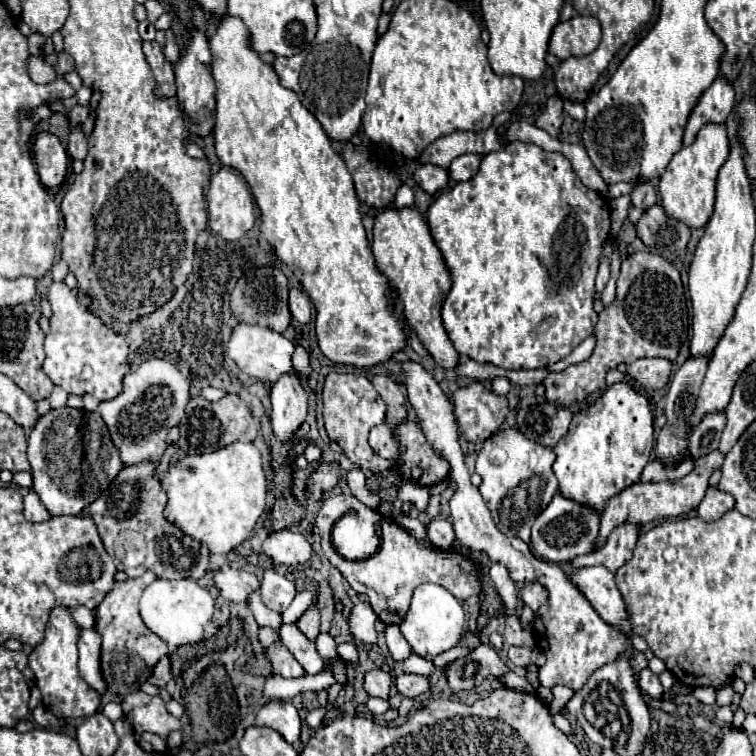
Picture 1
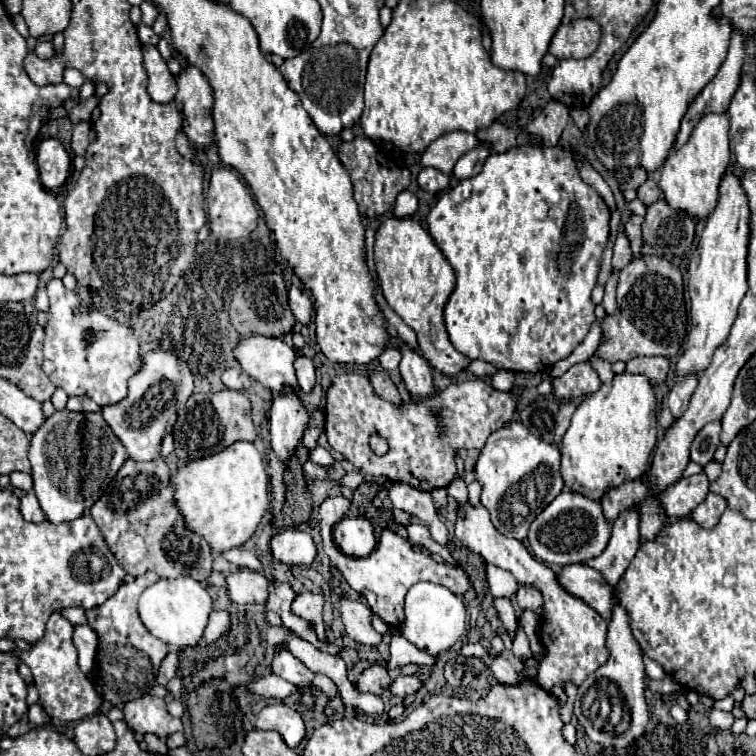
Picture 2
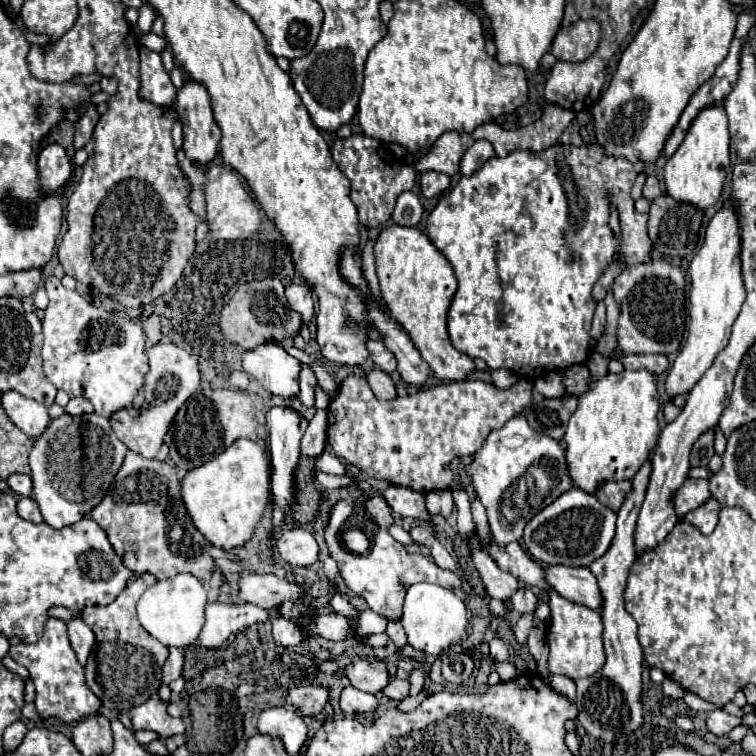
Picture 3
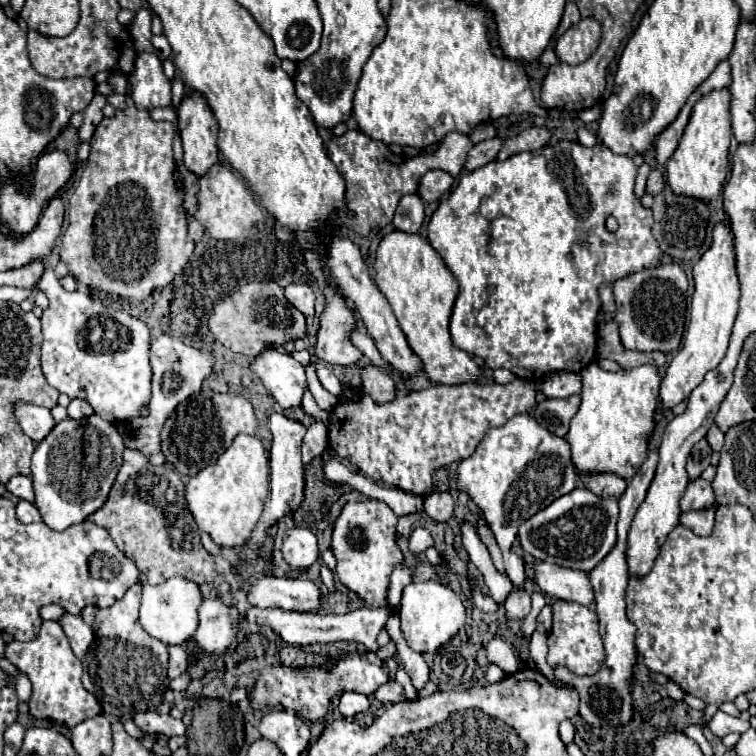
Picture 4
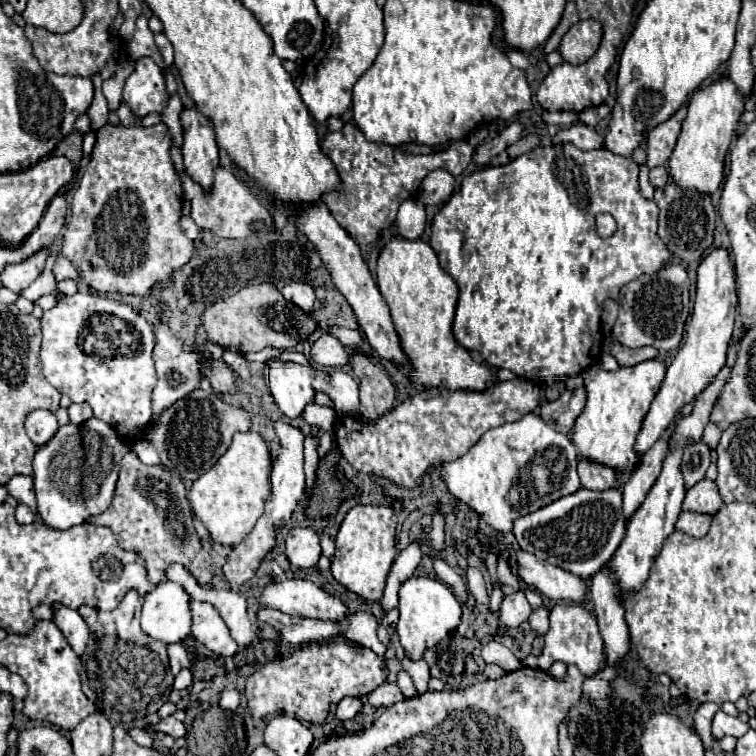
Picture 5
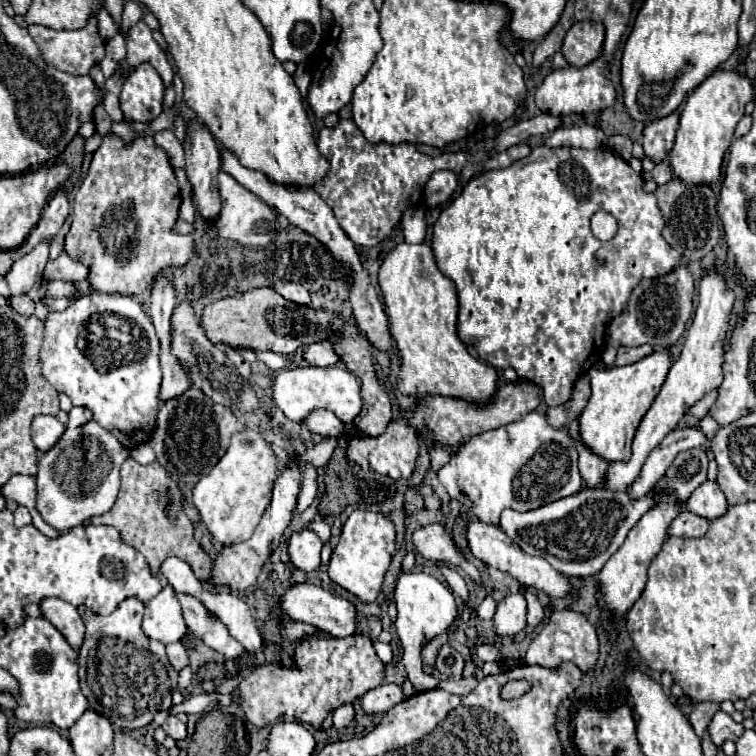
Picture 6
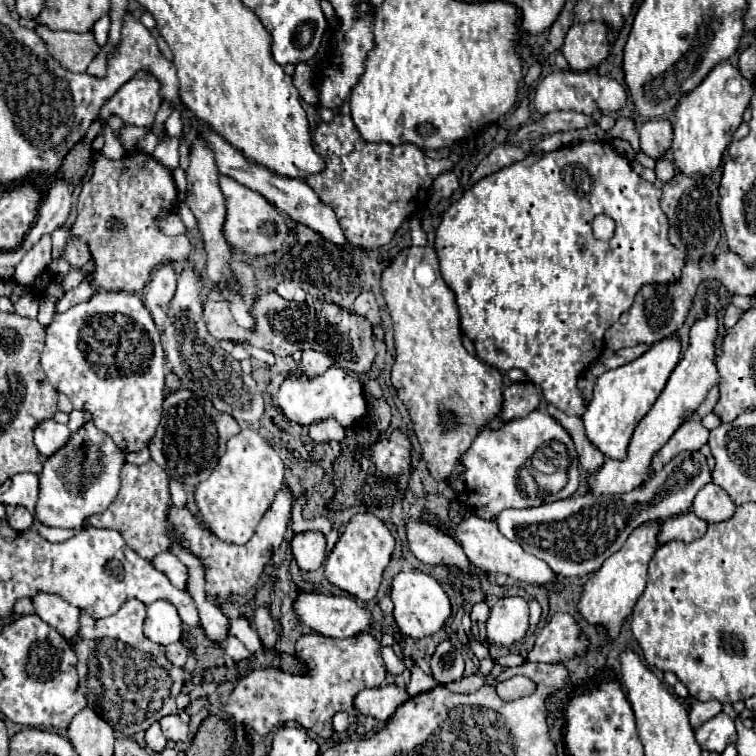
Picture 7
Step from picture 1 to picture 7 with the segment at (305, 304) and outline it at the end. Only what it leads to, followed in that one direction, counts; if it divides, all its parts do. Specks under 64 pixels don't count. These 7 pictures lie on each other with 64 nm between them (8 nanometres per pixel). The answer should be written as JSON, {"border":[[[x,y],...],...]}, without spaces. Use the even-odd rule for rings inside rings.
{"border":[[[290,278],[282,280],[282,282],[278,284],[276,292],[278,292],[282,298],[286,298],[286,300],[296,300],[296,302],[302,302],[302,300],[306,298],[306,292],[300,288],[300,284],[294,282],[294,280],[290,280]]]}

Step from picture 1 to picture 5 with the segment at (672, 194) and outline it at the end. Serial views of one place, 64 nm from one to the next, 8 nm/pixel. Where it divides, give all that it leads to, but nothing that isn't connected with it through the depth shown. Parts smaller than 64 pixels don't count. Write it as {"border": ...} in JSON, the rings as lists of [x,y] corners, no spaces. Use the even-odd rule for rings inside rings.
{"border":[[[722,76],[702,88],[698,88],[688,100],[688,114],[682,122],[676,148],[668,160],[668,172],[672,180],[684,190],[704,190],[712,194],[724,180],[724,158],[728,154],[736,124],[744,112],[746,96],[740,94],[730,76]]]}

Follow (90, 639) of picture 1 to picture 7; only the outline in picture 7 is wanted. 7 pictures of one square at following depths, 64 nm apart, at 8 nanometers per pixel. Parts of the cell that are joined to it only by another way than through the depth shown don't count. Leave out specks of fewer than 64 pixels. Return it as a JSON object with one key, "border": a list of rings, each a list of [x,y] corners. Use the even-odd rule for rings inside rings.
{"border":[[[38,592],[32,596],[34,614],[40,616],[46,624],[50,624],[54,630],[58,630],[66,640],[74,640],[78,632],[78,618],[80,610],[66,600],[62,600],[58,594],[50,592]]]}

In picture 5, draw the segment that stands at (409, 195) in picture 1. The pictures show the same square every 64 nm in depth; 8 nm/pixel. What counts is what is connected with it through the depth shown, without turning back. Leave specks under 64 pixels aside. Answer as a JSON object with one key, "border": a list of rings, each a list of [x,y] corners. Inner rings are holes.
{"border":[[[406,200],[396,218],[396,228],[400,230],[400,236],[406,240],[418,240],[426,228],[426,212],[424,204],[416,200]]]}

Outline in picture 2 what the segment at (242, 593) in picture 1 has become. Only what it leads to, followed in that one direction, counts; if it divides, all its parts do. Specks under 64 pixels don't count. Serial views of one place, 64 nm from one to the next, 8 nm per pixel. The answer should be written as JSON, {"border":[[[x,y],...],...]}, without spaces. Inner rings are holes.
{"border":[[[242,570],[228,576],[228,596],[236,604],[266,604],[270,580],[264,574]]]}

